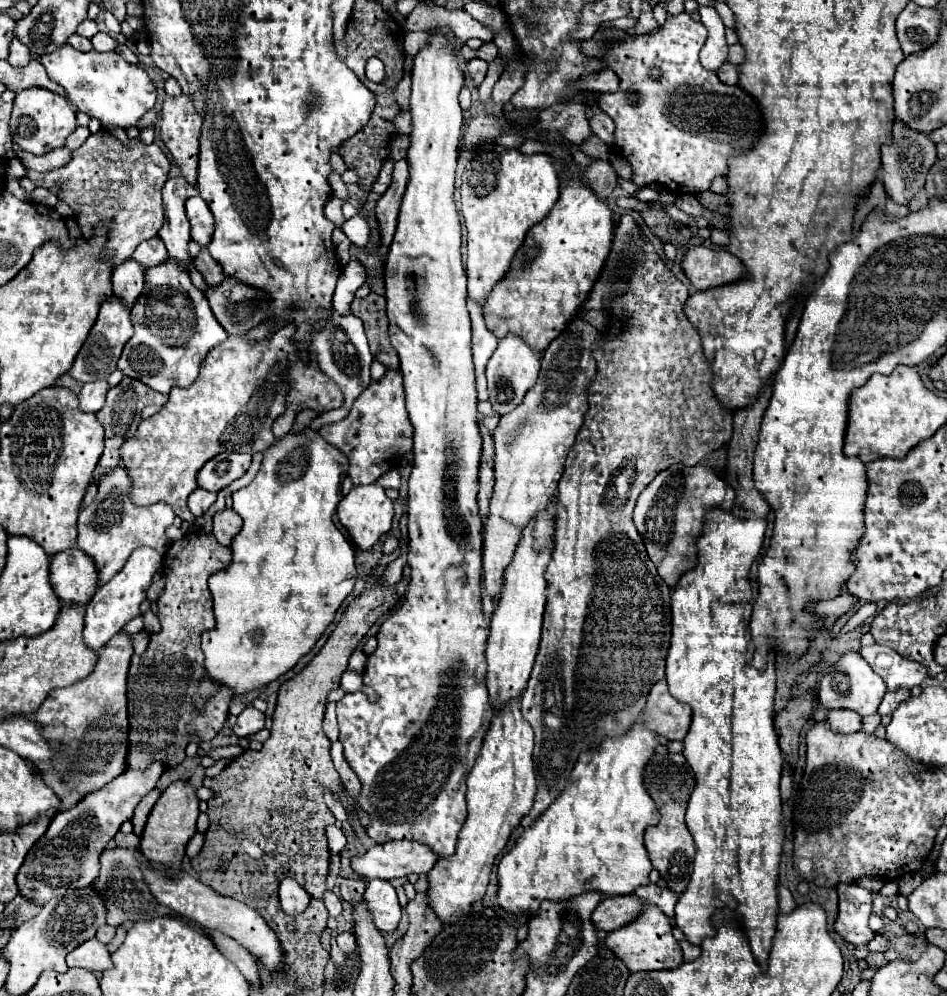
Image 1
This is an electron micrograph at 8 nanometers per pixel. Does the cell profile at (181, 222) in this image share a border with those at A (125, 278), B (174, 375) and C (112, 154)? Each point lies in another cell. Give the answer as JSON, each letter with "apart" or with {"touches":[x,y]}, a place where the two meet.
{"A":"apart","B":{"touches":[178,262]},"C":{"touches":[162,207]}}

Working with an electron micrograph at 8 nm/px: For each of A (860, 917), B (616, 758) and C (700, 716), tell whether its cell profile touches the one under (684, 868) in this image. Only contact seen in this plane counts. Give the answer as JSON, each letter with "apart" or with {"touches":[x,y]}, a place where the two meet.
{"A":"apart","B":{"touches":[656,806]},"C":{"touches":[686,823]}}

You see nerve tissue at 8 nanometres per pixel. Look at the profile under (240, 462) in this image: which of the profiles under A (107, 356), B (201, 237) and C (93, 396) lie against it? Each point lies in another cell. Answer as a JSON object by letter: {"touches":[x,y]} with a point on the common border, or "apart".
{"A":"apart","B":"apart","C":"apart"}

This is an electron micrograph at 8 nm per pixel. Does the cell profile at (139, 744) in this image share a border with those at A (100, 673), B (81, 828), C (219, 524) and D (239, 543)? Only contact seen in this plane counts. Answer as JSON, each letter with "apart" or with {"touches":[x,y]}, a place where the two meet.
{"A":{"touches":[127,711]},"B":{"touches":[148,765]},"C":{"touches":[218,541]},"D":{"touches":[213,613]}}

